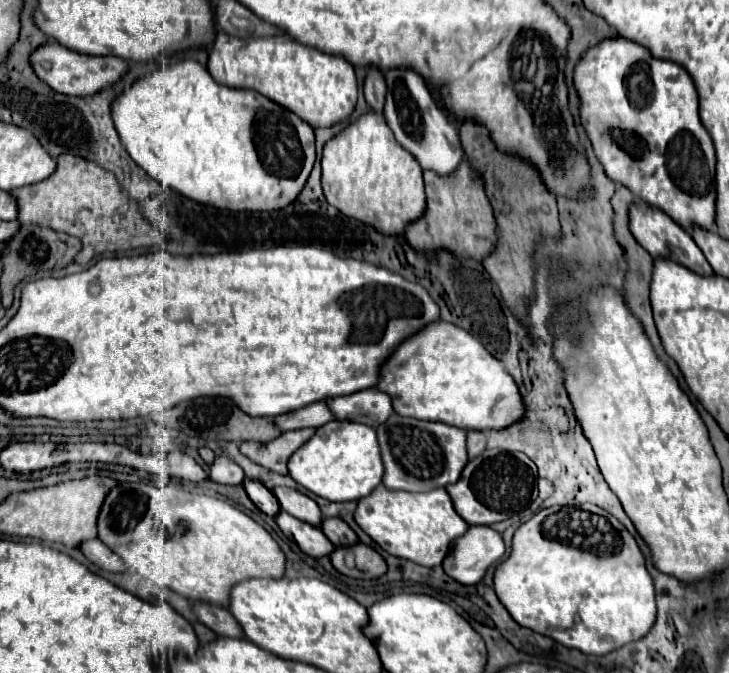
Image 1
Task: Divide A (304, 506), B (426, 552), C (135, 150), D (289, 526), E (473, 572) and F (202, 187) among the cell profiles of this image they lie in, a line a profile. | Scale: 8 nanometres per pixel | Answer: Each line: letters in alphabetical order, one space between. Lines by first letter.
A
B
C F
D
E

